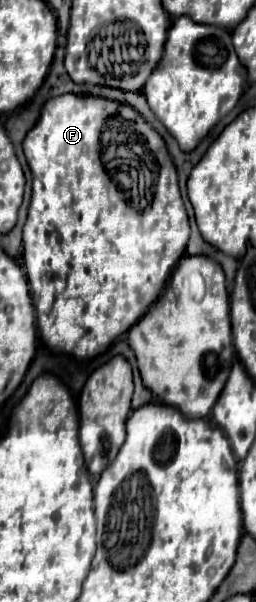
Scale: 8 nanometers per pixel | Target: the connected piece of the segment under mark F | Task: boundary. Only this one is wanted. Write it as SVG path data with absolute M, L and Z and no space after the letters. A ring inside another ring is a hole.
M62 94L62 96L52 98L44 104L40 120L36 122L36 126L24 138L24 154L26 154L28 166L32 170L34 182L32 182L32 202L30 202L30 208L28 208L28 220L24 224L24 254L22 254L22 260L24 260L28 284L30 284L32 302L36 306L40 338L50 350L72 354L78 360L92 360L92 358L100 356L106 348L110 348L118 336L128 332L148 312L148 308L162 294L162 290L164 290L164 286L166 286L166 282L172 274L172 268L176 268L178 260L184 256L190 226L188 226L188 216L186 216L184 202L182 202L182 196L180 196L180 190L178 190L176 168L170 160L170 154L168 154L166 144L160 138L160 134L134 108L118 104L118 102L110 102L106 98L76 96L76 94Z

